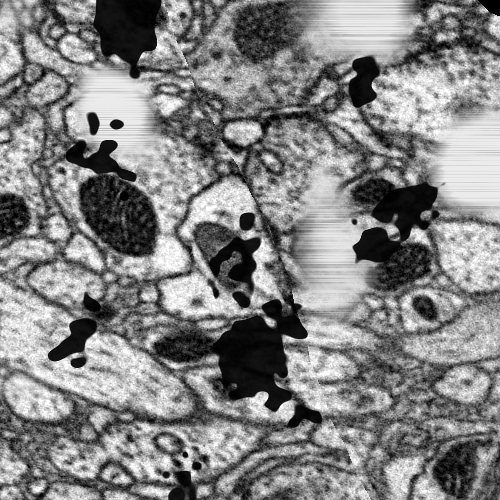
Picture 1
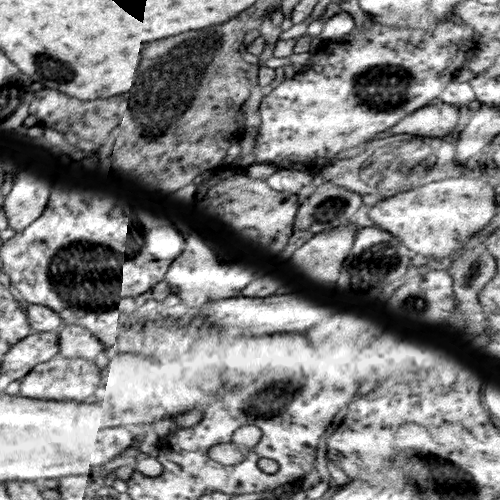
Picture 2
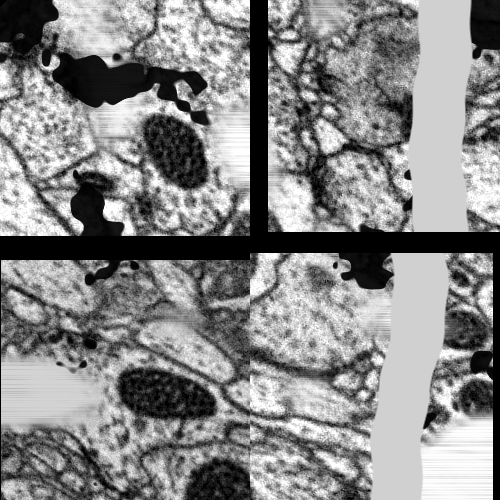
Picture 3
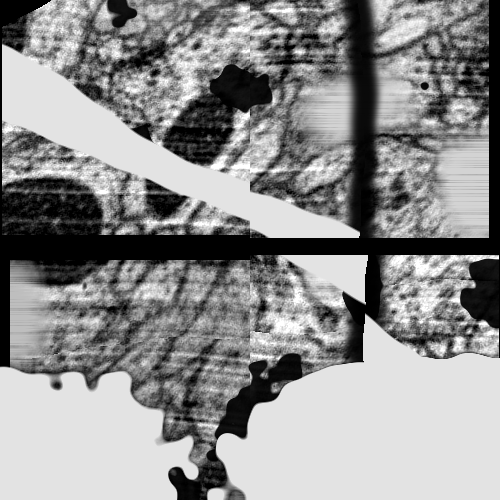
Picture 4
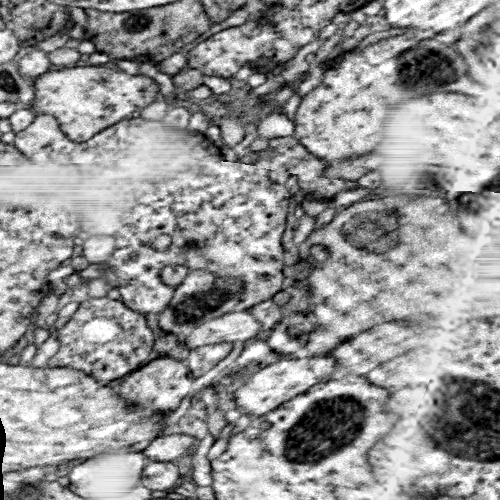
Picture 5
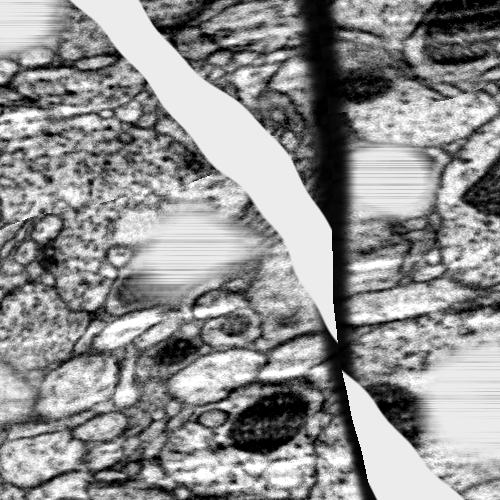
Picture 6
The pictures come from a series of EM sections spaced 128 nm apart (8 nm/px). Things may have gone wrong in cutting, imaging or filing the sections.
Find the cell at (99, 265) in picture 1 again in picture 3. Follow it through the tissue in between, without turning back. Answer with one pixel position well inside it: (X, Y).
(116, 212)

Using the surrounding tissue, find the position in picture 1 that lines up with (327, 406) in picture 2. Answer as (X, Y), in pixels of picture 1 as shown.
(254, 448)

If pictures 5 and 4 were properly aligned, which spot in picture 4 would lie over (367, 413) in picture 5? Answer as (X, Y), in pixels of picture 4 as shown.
(153, 191)

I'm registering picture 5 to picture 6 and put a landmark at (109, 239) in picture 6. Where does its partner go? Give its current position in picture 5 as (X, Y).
(166, 254)

